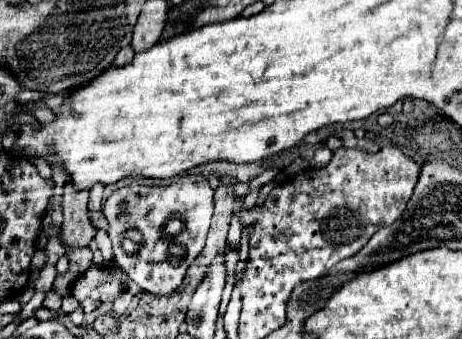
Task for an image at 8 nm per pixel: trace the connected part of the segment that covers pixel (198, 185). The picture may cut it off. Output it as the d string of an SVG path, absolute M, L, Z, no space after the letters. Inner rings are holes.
M182 175L178 181L164 187L150 185L128 185L110 195L102 213L106 215L110 229L108 235L114 247L116 265L126 271L126 275L144 291L152 295L168 295L176 291L190 263L200 255L206 235L210 229L210 219L214 211L214 191L202 175ZM178 217L184 221L184 229L176 237L162 237L162 227L166 219ZM128 229L138 229L144 235L144 243L132 243L124 233Z

